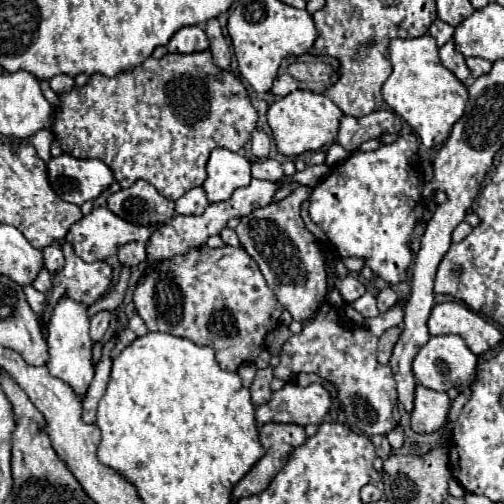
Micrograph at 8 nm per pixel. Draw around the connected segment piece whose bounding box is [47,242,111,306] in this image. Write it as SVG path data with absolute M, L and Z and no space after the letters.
M67 242L61 244L61 250L65 254L65 268L53 278L53 290L47 292L47 304L53 306L61 296L69 296L91 306L107 292L111 284L111 266L105 262L83 262Z

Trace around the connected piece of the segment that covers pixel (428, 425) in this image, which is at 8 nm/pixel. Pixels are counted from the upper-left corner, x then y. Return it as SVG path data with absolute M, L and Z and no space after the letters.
M417 386L415 390L415 408L411 412L411 428L419 434L437 432L449 414L449 396L445 392L435 392L425 386Z

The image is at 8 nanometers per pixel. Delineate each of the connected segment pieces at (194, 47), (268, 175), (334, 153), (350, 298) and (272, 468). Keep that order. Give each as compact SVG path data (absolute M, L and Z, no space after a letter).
M183 26L173 34L173 38L167 44L169 52L179 54L193 54L209 48L209 38L199 26Z
M265 158L265 160L259 160L259 162L253 164L251 176L257 178L257 180L269 180L269 182L275 182L275 180L279 180L279 178L283 176L283 168L281 168L281 164L279 164L277 160Z
M333 142L327 150L327 166L339 166L339 162L345 162L349 158L347 150L343 150L343 146L339 146L337 142Z
M347 276L347 278L343 278L341 284L339 284L339 294L341 294L343 302L351 304L351 302L355 302L357 298L361 298L361 296L365 294L365 286L363 286L363 282L361 282L359 278Z
M267 422L259 428L259 440L267 448L267 454L247 472L247 476L235 486L233 496L243 498L263 492L271 478L287 464L289 454L303 446L307 440L303 426L299 424L277 424Z

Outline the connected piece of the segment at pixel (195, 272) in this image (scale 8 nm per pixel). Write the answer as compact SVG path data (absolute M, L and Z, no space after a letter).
M239 246L223 248L197 248L185 256L175 256L173 260L155 264L145 276L143 284L135 288L133 296L137 314L151 332L167 332L181 336L199 346L211 346L215 358L223 370L237 372L245 362L253 362L265 348L265 336L279 324L283 306L275 298L275 292L267 286L257 262Z

